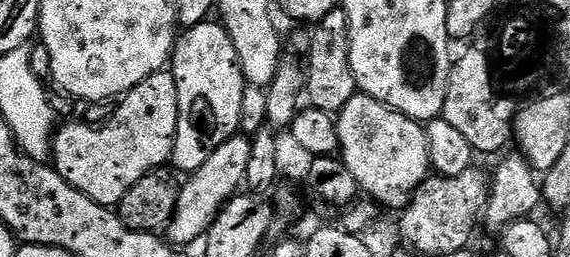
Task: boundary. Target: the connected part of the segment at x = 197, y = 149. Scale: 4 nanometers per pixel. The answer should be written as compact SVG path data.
M213 19L190 25L178 36L173 46L171 72L175 79L175 87L179 91L179 127L175 135L171 165L174 170L191 175L199 167L203 167L203 163L207 163L214 151L223 147L223 143L227 143L227 139L238 136L247 82L239 67L231 35L225 30L224 25Z

